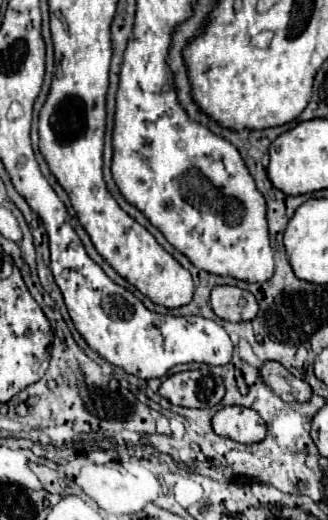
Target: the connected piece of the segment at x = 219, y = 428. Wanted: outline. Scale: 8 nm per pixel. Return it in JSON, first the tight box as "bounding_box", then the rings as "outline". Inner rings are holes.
{"bounding_box":[211,406,265,444],"outline":[[[225,406],[211,416],[211,426],[215,434],[231,438],[241,444],[261,442],[265,438],[263,418],[245,406]]]}

